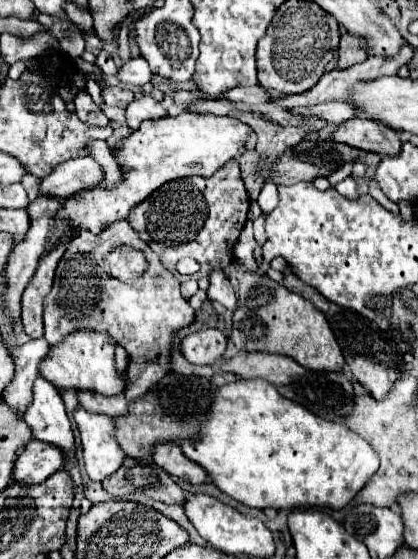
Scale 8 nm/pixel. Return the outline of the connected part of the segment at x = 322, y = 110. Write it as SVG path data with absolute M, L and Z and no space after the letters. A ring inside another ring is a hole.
M329 101L329 103L321 103L321 105L311 105L311 107L295 107L295 109L289 109L289 113L301 115L301 117L325 119L329 123L341 125L347 119L353 119L357 109L353 109L353 105L349 105L345 101Z

